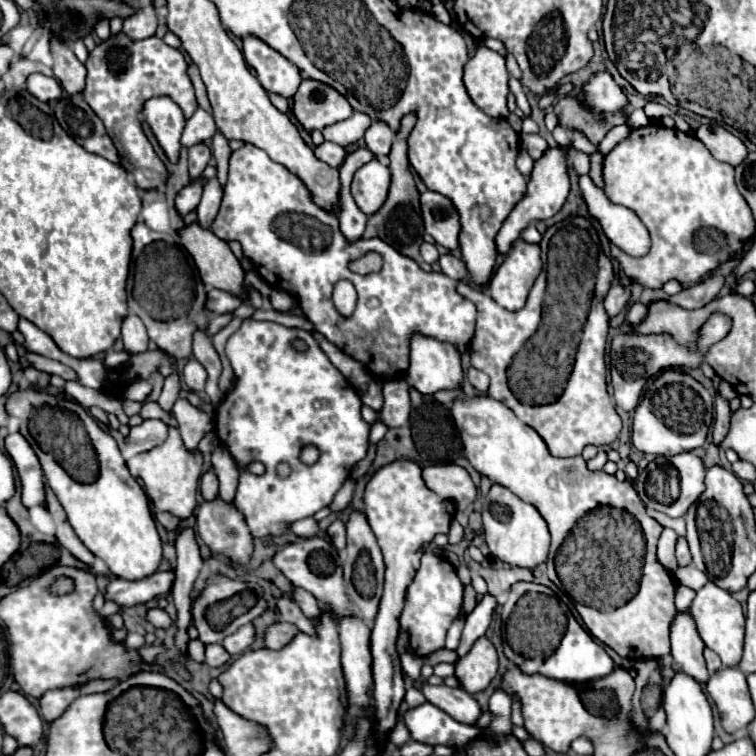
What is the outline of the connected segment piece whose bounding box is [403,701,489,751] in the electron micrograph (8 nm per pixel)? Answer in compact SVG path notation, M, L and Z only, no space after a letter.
M429 701L409 709L403 721L411 731L411 739L427 745L447 745L455 751L465 747L481 731L489 731L487 727L463 725Z

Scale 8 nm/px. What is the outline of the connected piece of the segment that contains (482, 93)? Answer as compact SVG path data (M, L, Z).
M477 47L475 55L465 65L465 87L473 103L487 115L505 119L509 73L505 69L505 57L487 47Z

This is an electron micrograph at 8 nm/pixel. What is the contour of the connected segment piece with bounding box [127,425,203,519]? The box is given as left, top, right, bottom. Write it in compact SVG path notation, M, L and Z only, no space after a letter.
M169 425L165 443L157 445L151 451L145 451L137 457L131 457L127 461L127 467L133 477L139 477L143 481L145 493L149 495L155 511L169 511L169 513L177 515L179 519L187 519L195 509L197 485L199 485L199 477L201 477L201 463L203 463L201 453L187 451L177 427Z

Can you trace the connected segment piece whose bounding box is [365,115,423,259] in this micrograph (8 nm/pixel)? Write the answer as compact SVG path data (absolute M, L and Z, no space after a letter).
M407 115L401 121L401 131L395 135L395 143L389 153L389 159L391 159L389 197L387 197L385 205L369 217L365 237L379 237L385 243L393 245L397 251L401 251L403 255L407 255L411 259L419 259L419 245L423 243L423 219L421 219L421 209L419 209L419 193L415 189L415 181L413 181L409 161L407 161L407 143L405 143L409 131L413 129L413 123L415 123L415 115Z

